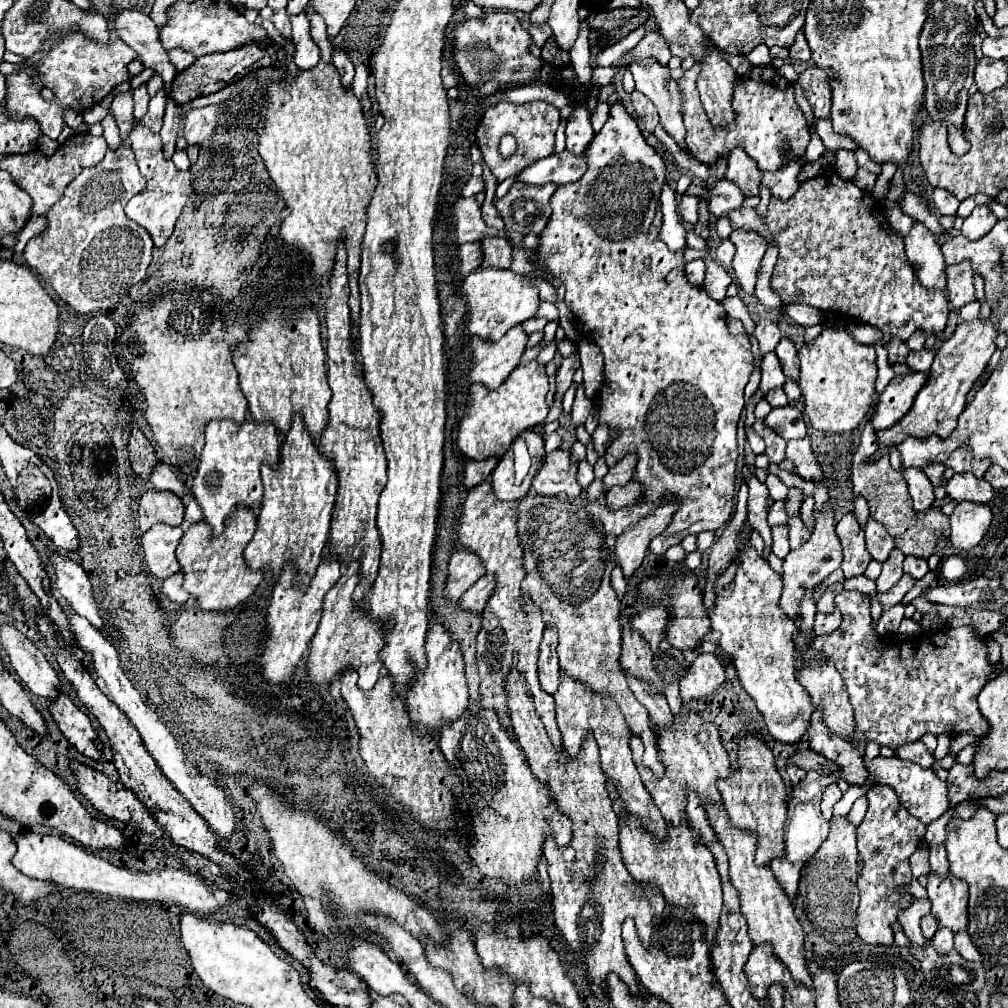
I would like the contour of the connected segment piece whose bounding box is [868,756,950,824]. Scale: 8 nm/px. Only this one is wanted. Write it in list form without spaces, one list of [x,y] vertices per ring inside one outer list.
[[[874,758],[874,762],[868,764],[868,772],[874,776],[878,784],[888,784],[896,790],[902,806],[920,822],[930,824],[938,816],[942,816],[950,808],[948,800],[948,784],[940,780],[932,770],[922,768],[910,760],[900,760],[900,758]]]

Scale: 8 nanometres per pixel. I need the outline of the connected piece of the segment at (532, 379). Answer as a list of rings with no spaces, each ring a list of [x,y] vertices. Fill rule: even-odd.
[[[536,360],[528,362],[526,366],[516,366],[496,390],[486,390],[484,386],[472,384],[464,402],[464,416],[458,426],[458,448],[474,460],[486,460],[490,456],[502,458],[502,454],[510,450],[510,442],[518,434],[544,424],[548,416],[548,404],[544,400],[546,394],[548,376],[544,372],[544,366]]]

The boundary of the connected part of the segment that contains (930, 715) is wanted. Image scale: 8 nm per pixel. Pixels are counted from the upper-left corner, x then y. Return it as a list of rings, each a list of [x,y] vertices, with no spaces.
[[[844,590],[836,596],[834,602],[836,602],[838,610],[842,612],[842,624],[830,634],[816,636],[812,640],[812,644],[808,646],[810,650],[806,654],[810,654],[810,660],[818,654],[824,654],[828,658],[828,662],[832,662],[836,666],[836,670],[840,672],[840,676],[848,688],[852,708],[854,708],[854,732],[852,732],[850,740],[844,740],[838,734],[830,734],[828,726],[824,724],[824,712],[814,710],[812,724],[808,730],[808,744],[816,754],[822,754],[830,762],[842,766],[844,768],[842,776],[844,776],[844,780],[848,780],[848,784],[864,784],[862,758],[864,758],[864,748],[870,740],[880,746],[888,746],[888,748],[896,750],[902,744],[920,740],[920,736],[926,732],[934,734],[934,736],[938,736],[938,734],[952,736],[954,732],[986,736],[990,732],[988,720],[978,710],[976,696],[982,690],[982,686],[990,680],[992,674],[996,674],[996,676],[1002,674],[1004,666],[1002,666],[1002,660],[998,664],[988,662],[988,640],[990,640],[988,636],[976,634],[974,626],[960,626],[960,628],[944,626],[938,632],[922,632],[914,638],[900,642],[898,636],[878,634],[878,630],[872,626],[868,598],[864,598],[860,592]]]

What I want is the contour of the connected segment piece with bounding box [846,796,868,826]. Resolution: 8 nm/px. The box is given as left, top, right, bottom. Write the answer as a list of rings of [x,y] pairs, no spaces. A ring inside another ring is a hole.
[[[862,796],[862,798],[858,798],[856,802],[854,802],[854,806],[852,806],[852,810],[848,812],[848,816],[846,816],[846,820],[852,824],[854,822],[854,826],[858,826],[860,822],[862,822],[862,818],[864,818],[864,814],[866,814],[866,808],[868,808],[868,800],[866,800],[866,796]]]

